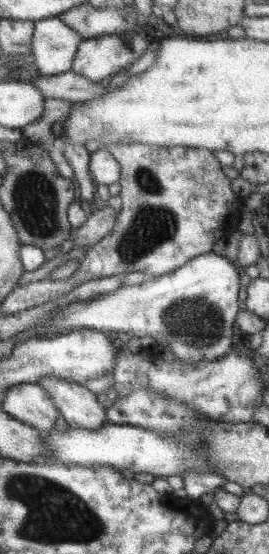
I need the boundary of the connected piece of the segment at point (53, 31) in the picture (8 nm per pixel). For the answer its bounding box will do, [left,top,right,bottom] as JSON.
[32,16,83,75]

